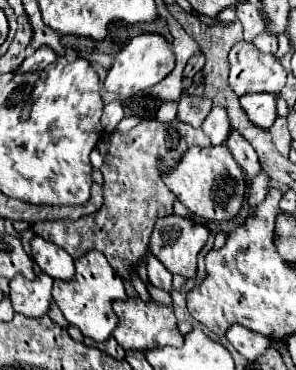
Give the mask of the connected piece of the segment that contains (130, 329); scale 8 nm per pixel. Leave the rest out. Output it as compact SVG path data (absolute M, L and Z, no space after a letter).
M127 298L125 302L115 300L113 310L119 316L119 322L117 322L117 328L113 330L111 336L117 340L117 344L121 344L121 348L145 352L145 350L151 350L151 348L163 348L167 344L183 346L183 336L181 336L181 332L177 328L173 308L157 304L157 302L147 302L145 304L139 298L137 300Z

